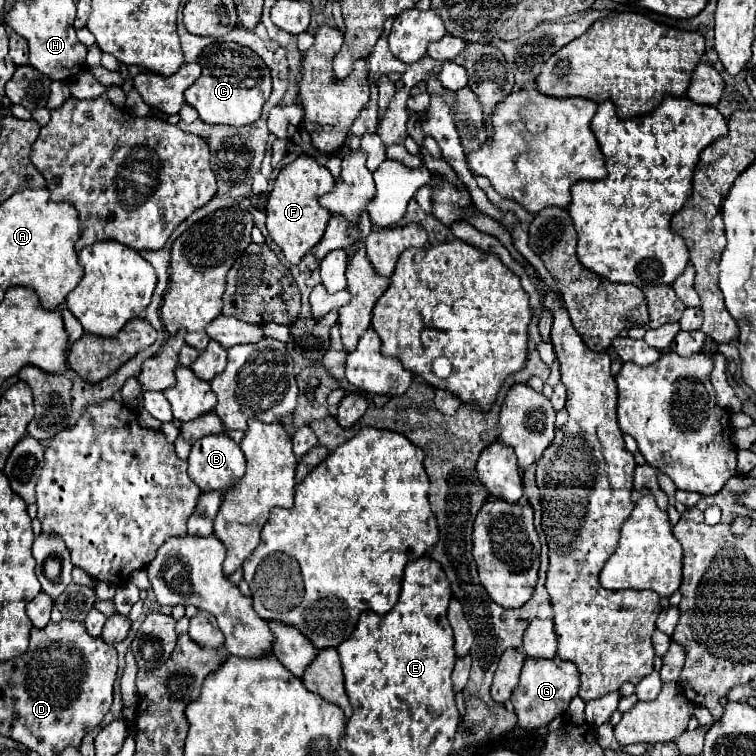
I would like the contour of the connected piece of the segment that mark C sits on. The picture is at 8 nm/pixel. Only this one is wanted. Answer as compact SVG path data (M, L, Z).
M214 42L206 46L198 58L202 76L184 92L186 102L198 110L198 116L206 124L230 124L246 126L256 122L264 102L270 96L270 70L264 60L234 42Z

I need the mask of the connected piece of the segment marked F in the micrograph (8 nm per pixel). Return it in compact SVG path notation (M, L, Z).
M300 154L292 164L280 170L266 206L266 214L268 214L266 228L290 264L298 264L300 258L320 242L330 212L318 204L318 198L330 192L332 186L334 186L334 178L328 172L328 168L320 166L308 154Z

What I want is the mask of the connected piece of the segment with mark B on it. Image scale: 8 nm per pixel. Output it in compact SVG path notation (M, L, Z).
M208 434L192 444L188 456L188 474L200 490L226 492L246 470L240 446L226 434Z

